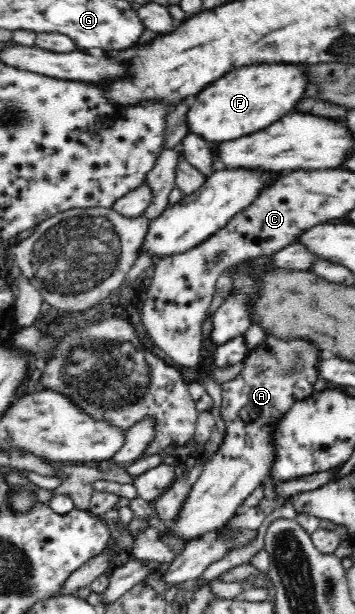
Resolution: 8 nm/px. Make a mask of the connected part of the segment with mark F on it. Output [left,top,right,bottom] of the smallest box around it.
[187,65,307,142]

